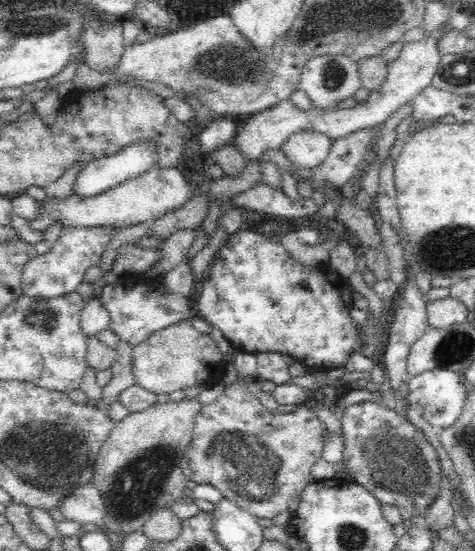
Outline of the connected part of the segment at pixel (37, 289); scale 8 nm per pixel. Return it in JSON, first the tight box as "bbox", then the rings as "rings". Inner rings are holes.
{"bbox":[21,225,117,301],"rings":[[[110,225],[62,227],[52,249],[42,255],[36,254],[24,266],[21,279],[23,294],[32,300],[43,301],[76,292],[78,285],[83,282],[86,270],[93,265],[99,265],[101,255],[105,252],[105,247],[116,231],[117,228],[112,228]]]}

